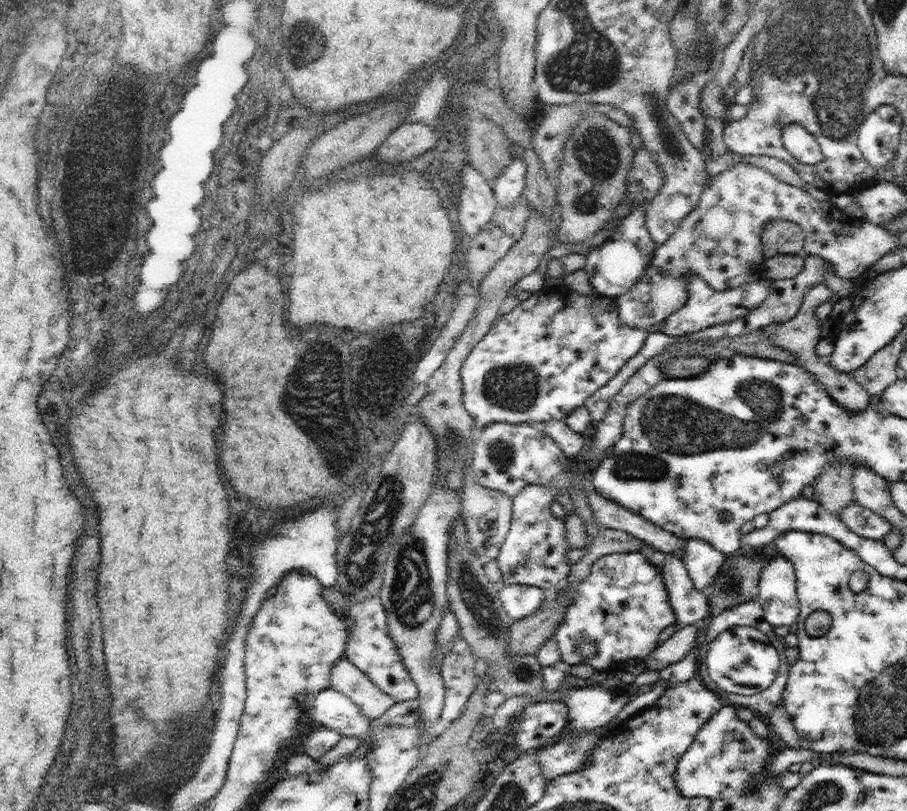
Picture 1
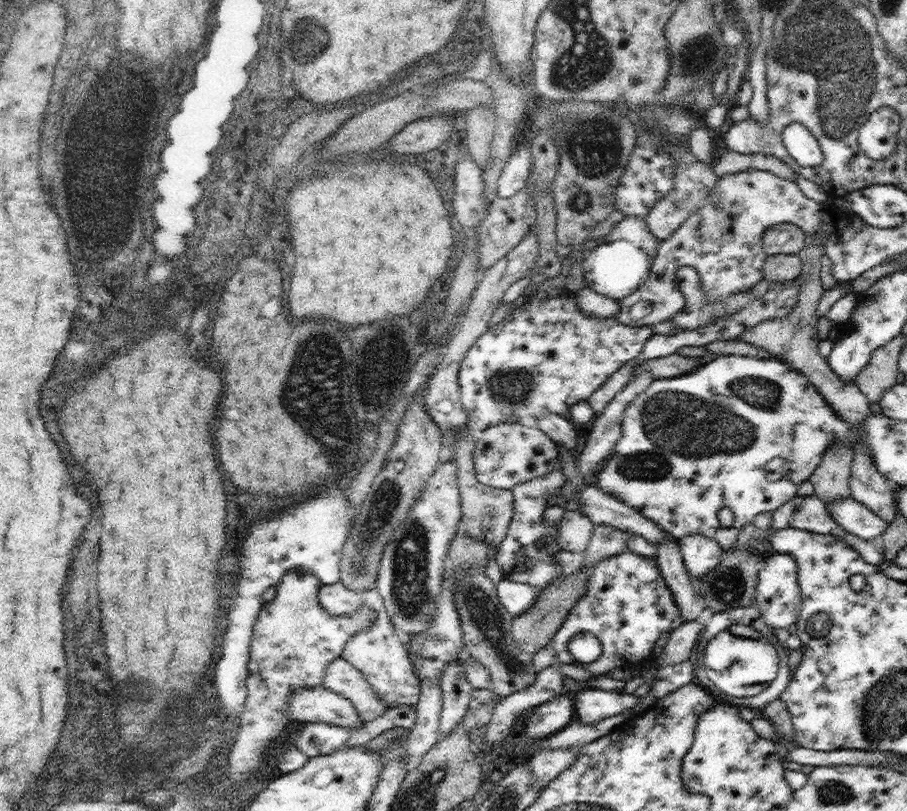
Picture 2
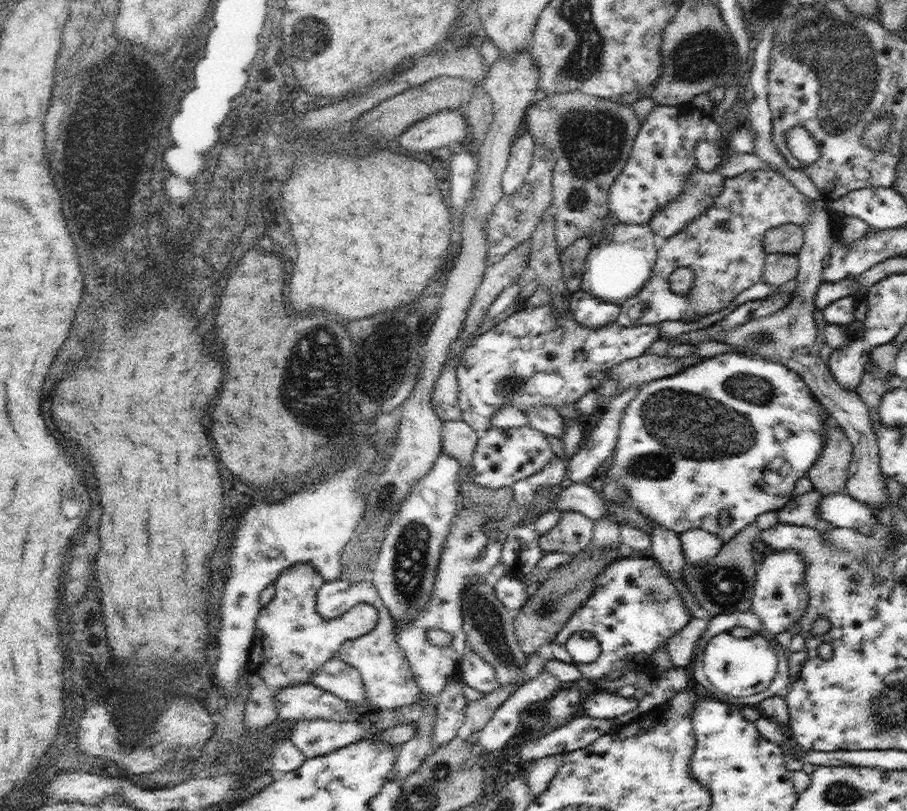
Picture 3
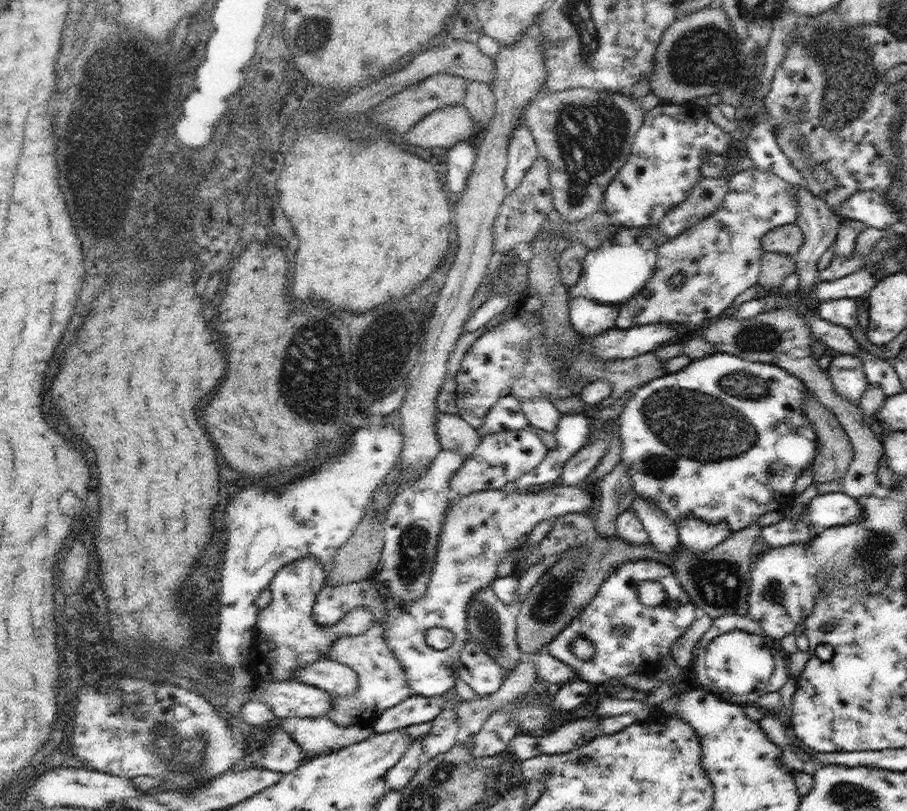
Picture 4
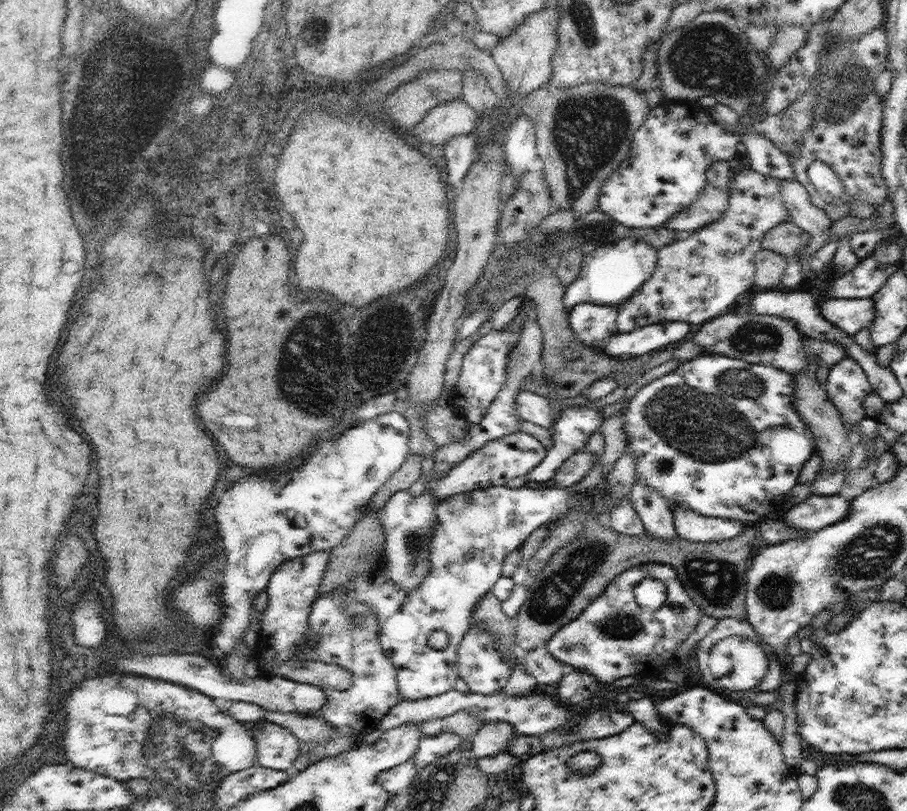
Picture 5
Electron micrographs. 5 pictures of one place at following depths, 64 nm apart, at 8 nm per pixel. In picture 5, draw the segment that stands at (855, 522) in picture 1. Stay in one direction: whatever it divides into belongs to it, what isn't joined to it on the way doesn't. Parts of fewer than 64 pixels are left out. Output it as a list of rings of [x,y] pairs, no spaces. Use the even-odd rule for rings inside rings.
[[[811,494],[807,500],[795,504],[787,512],[779,512],[777,520],[785,522],[787,526],[815,534],[825,526],[841,522],[847,516],[849,506],[851,498],[845,494],[831,494],[831,496]]]

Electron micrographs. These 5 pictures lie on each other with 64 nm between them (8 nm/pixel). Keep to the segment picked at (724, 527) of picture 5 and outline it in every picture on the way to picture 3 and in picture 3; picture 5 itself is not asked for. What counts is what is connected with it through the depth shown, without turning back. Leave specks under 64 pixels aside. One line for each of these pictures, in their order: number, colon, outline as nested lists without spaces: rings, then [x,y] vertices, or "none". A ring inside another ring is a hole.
3: [[[699,528],[681,532],[679,540],[681,540],[683,558],[685,558],[685,568],[707,564],[709,560],[715,558],[717,550],[721,550],[723,546],[723,540],[717,534],[711,534]]]
4: [[[685,518],[679,522],[679,544],[681,548],[685,548],[691,554],[703,554],[709,550],[715,550],[717,544],[721,544],[725,538],[731,536],[729,526],[725,524],[717,524],[711,526],[699,518]]]

